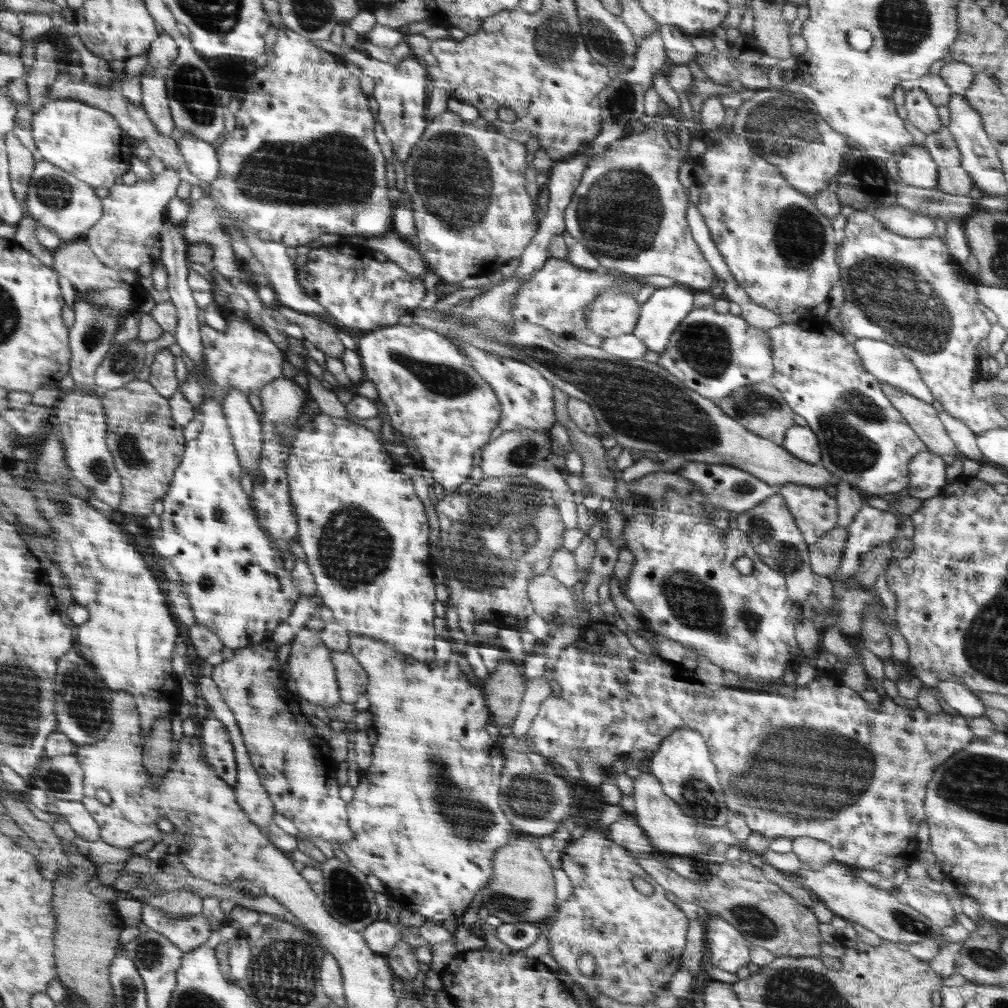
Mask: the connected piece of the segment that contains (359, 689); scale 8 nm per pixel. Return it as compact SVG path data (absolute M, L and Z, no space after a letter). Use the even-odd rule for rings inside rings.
M333 651L332 661L336 666L341 701L354 704L360 698L360 694L366 692L366 682L369 682L369 678L366 678L367 671L349 651Z

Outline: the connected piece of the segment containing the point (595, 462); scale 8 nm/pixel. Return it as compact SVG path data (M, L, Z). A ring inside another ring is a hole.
M553 386L553 391L555 422L566 428L573 450L580 454L583 460L582 478L590 486L592 492L616 503L615 478L604 459L606 450L602 446L601 435L583 433L567 414L567 402L570 397L555 386Z

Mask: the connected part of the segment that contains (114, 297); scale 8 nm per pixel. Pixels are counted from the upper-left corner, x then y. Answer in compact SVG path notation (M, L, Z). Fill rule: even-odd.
M114 288L111 290L94 290L86 298L76 297L74 302L74 324L70 328L70 346L74 346L74 362L70 362L70 376L75 386L81 389L88 389L97 392L95 383L95 372L100 363L104 360L108 349L111 347L112 339L117 334L116 328L121 328L119 318L121 314L130 313L133 309L130 288ZM109 304L108 309L94 308L94 305Z

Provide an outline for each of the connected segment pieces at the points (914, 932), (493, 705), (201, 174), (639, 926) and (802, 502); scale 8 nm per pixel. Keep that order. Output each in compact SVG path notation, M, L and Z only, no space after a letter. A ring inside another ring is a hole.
M830 861L821 869L811 869L804 862L794 874L788 875L802 888L816 894L835 915L845 917L874 931L887 941L898 943L924 942L927 939L938 940L939 948L949 943L949 933L946 929L934 924L929 918L920 914L906 903L900 903L895 891L881 890L860 878L852 876L849 870L852 866L845 863Z
M506 658L486 678L479 679L478 687L485 694L491 712L490 721L498 727L511 726L517 717L527 683L524 680L522 672Z
M190 133L178 134L177 145L190 172L209 183L220 176L217 149Z
M587 829L582 837L574 839L569 846L564 849L564 852L562 853L562 864L560 864L560 866L572 882L574 888L572 895L567 898L567 901L558 903L555 914L546 924L548 925L548 934L550 939L549 954L552 955L554 960L556 960L559 964L560 968L564 972L564 977L567 981L578 982L581 988L587 992L591 1001L596 998L598 994L607 994L610 998L624 1004L637 1004L643 1006L647 1001L654 1003L655 994L662 989L666 989L672 975L681 968L681 958L684 948L686 948L686 933L688 930L688 919L686 918L686 915L684 915L684 911L678 907L678 904L672 903L666 899L667 892L664 891L662 886L659 886L658 883L656 883L641 866L638 866L636 858L632 856L629 850L626 850L623 846L616 844L613 839L608 838L608 836L604 836L598 831ZM635 876L638 876L638 878L642 878L642 880L651 884L654 888L653 894L646 896L637 892L632 882L632 879ZM580 954L591 954L594 957L594 960L596 961L594 975L585 976L580 969L578 969Z
M788 483L776 489L786 501L808 546L838 526L837 500L830 497L824 488Z

